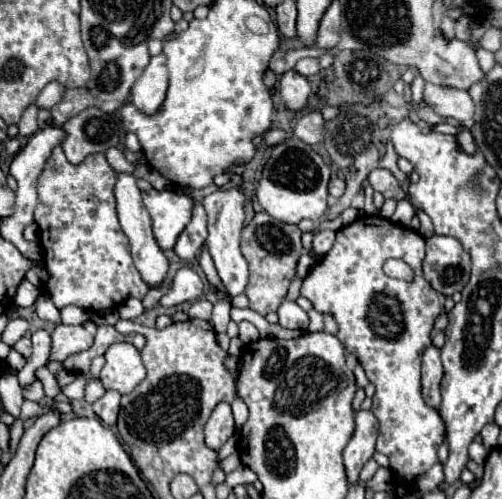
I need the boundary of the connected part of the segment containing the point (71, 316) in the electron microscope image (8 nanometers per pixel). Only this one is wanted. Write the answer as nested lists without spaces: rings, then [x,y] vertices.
[[[65,306],[59,310],[63,324],[81,324],[87,320],[87,312],[77,306]]]

